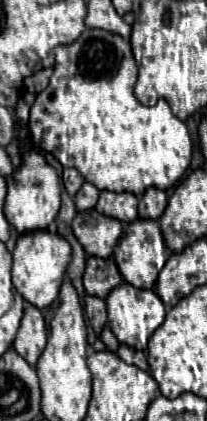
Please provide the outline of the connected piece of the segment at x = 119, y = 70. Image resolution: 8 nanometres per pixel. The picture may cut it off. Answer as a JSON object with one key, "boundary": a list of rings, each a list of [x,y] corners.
{"boundary":[[[85,28],[73,44],[57,46],[55,58],[57,62],[51,82],[41,94],[37,94],[35,106],[31,106],[29,132],[33,144],[51,152],[63,166],[77,168],[83,178],[99,186],[99,190],[133,192],[141,196],[147,186],[159,186],[161,190],[173,188],[189,168],[191,136],[185,122],[171,112],[163,98],[155,106],[143,106],[135,98],[133,84],[137,80],[137,64],[129,40],[107,30]]]}

